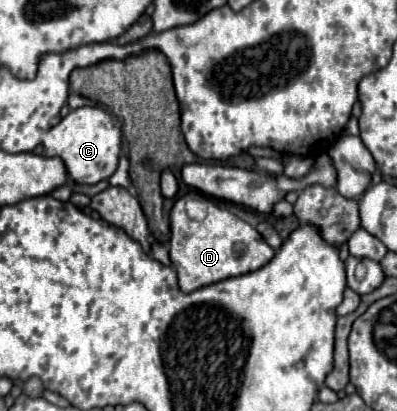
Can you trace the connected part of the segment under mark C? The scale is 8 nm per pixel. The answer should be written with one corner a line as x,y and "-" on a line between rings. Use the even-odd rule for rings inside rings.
79,107
73,109
67,117
61,119
55,127
51,127
43,135
43,147
47,157
61,157
67,173
75,183
95,185
103,179
109,179
119,163
121,151
121,135
117,127
113,127
111,117
101,107

